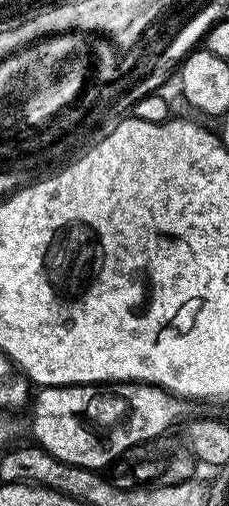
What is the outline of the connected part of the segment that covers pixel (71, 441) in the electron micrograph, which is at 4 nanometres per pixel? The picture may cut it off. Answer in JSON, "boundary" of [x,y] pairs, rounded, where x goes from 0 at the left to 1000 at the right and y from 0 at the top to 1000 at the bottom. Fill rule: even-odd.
{"boundary":[[[450,757],[170,767],[144,779],[122,818],[131,856],[153,864],[135,866],[179,885],[301,919],[445,931],[476,911],[528,905],[624,872],[738,858],[812,806],[808,791],[690,761]]]}

